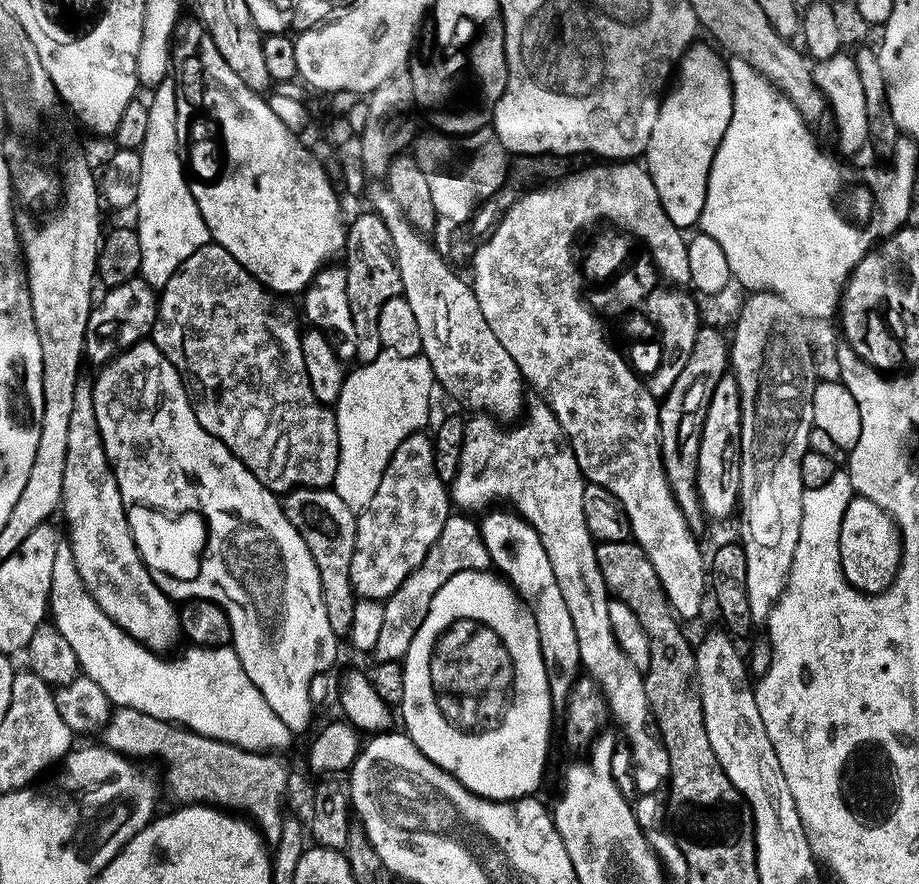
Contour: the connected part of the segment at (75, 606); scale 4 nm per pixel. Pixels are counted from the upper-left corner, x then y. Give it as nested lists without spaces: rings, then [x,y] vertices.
[[[66,542],[57,543],[54,554],[50,616],[54,621],[54,627],[74,649],[77,665],[83,675],[102,686],[111,705],[136,709],[140,713],[150,714],[153,720],[174,723],[200,736],[226,741],[228,744],[252,752],[265,754],[283,752],[282,750],[294,740],[293,732],[274,714],[269,703],[262,698],[261,692],[250,682],[250,678],[246,677],[246,672],[234,648],[229,645],[194,648],[187,654],[186,661],[166,662],[162,660],[164,658],[159,653],[153,652],[139,640],[122,632],[85,590],[81,576],[77,574],[77,568],[74,566],[72,547]]]

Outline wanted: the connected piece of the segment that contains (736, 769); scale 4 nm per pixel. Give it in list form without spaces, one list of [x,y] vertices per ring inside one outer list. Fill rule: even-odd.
[[[717,630],[706,633],[704,641],[695,645],[694,680],[698,685],[704,729],[706,738],[710,738],[710,750],[714,750],[722,770],[744,795],[749,808],[757,817],[772,816],[776,808],[792,804],[792,795],[786,786],[778,754],[770,742],[770,734],[766,734],[766,726],[762,726],[756,693],[753,685],[748,685],[748,665],[736,644],[737,641],[727,632]]]

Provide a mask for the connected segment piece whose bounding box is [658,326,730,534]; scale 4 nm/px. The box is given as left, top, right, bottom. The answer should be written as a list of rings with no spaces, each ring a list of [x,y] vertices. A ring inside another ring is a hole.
[[[702,326],[694,338],[694,350],[690,350],[690,359],[682,374],[674,381],[674,386],[659,401],[660,409],[660,457],[664,463],[664,473],[689,528],[700,534],[704,528],[705,513],[700,507],[700,492],[696,488],[698,470],[698,450],[700,432],[704,428],[704,419],[710,406],[710,398],[718,382],[729,371],[730,344],[724,341],[719,327]],[[704,515],[704,516],[703,516]]]

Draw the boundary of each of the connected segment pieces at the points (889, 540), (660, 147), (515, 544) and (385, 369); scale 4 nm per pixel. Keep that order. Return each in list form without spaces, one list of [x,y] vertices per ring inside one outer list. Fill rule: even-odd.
[[[853,495],[842,518],[838,550],[844,577],[851,582],[853,588],[865,594],[881,593],[894,583],[896,571],[900,568],[900,529],[897,522],[892,519],[892,514],[886,509],[879,508],[873,500],[868,500],[865,496]]]
[[[693,43],[684,53],[678,65],[676,85],[675,80],[671,85],[672,93],[670,88],[661,99],[658,118],[650,120],[652,129],[648,132],[648,149],[643,157],[654,182],[654,190],[658,190],[664,216],[681,230],[695,229],[700,223],[702,206],[706,206],[706,190],[714,154],[732,117],[729,65],[715,47],[707,48],[698,43]]]
[[[489,511],[483,521],[479,521],[480,537],[492,560],[491,565],[515,589],[517,596],[530,609],[535,625],[538,626],[539,646],[542,662],[546,666],[548,689],[552,703],[556,706],[567,705],[568,695],[575,687],[582,667],[578,654],[578,638],[575,637],[574,622],[570,610],[563,601],[562,590],[554,578],[550,560],[536,530],[526,523],[515,511]]]
[[[382,354],[374,358],[374,362],[360,364],[344,377],[344,385],[335,402],[336,425],[338,426],[339,462],[335,470],[332,490],[350,511],[359,515],[370,504],[382,474],[389,464],[389,458],[398,450],[398,446],[411,434],[419,432],[428,420],[428,407],[432,404],[432,388],[434,377],[430,362],[422,354],[418,356],[394,356]]]

